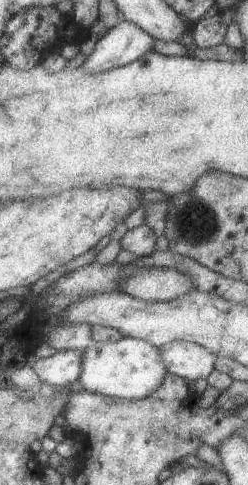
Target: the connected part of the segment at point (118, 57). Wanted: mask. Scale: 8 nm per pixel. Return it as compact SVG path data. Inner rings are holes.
M120 19L111 31L97 41L93 52L82 66L93 75L120 68L155 49L155 38L139 25Z

